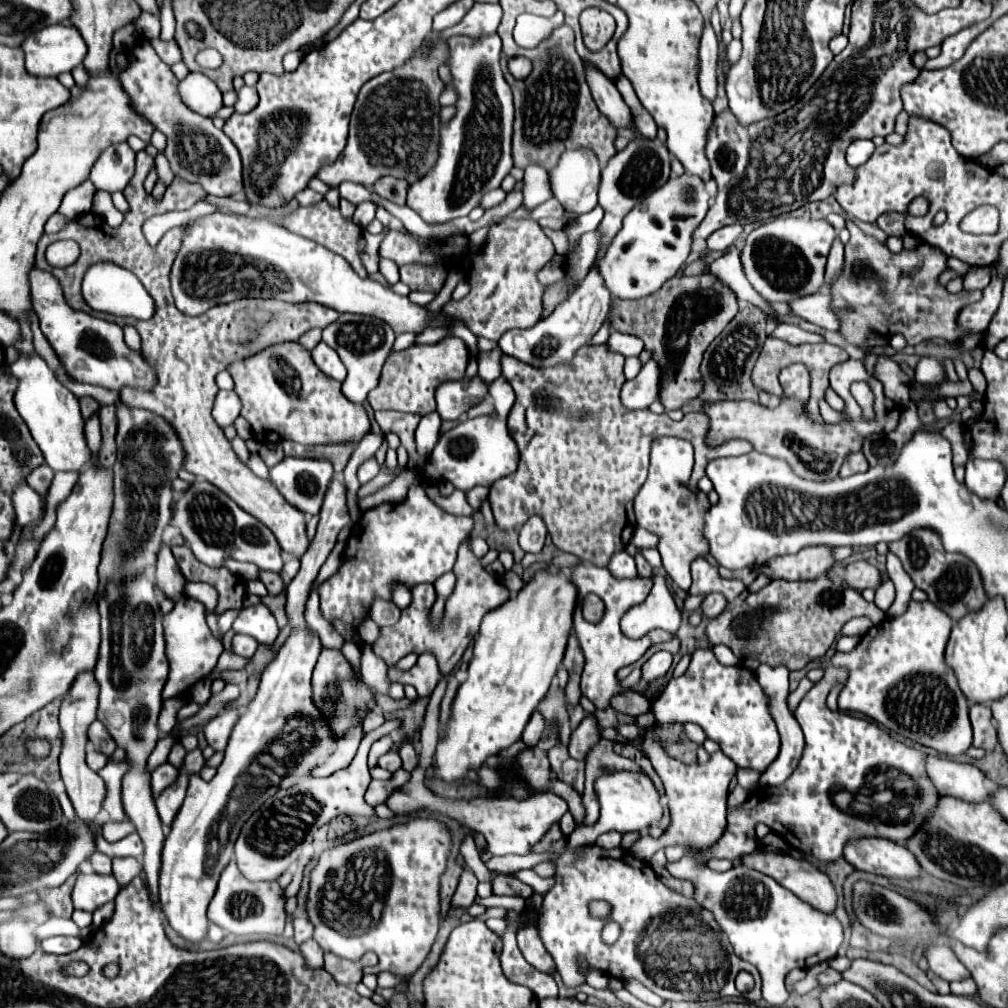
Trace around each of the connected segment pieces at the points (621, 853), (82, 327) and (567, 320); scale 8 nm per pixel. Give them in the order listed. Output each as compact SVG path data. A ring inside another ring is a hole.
M553 825L549 833L533 847L533 853L559 853L557 875L553 889L543 897L539 910L539 935L557 963L557 971L567 987L579 987L585 983L585 971L597 969L615 979L635 979L665 1001L715 1001L723 997L739 997L735 989L735 977L741 969L755 973L753 965L741 961L733 953L725 931L717 925L713 913L703 909L695 899L689 899L669 887L665 887L645 861L637 861L627 849L601 849L585 845L583 857L577 857L579 847L569 847L559 825ZM591 901L607 901L611 913L605 917L593 917L589 911ZM607 921L621 925L623 933L615 945L601 941L601 929Z
M33 267L31 271L31 301L33 309L39 317L39 325L47 341L51 343L53 351L57 353L61 365L65 367L65 373L85 385L97 385L105 389L119 391L123 385L133 385L139 389L151 389L155 383L155 375L145 365L143 355L131 351L123 341L123 329L115 323L91 317L83 311L73 311L63 295L61 285L57 279L51 277L51 273L39 271Z
M593 265L587 277L577 285L577 289L569 295L567 301L557 305L557 309L541 319L533 329L511 329L499 339L499 347L505 355L511 355L531 367L537 369L547 369L547 367L559 367L567 365L571 367L575 353L583 347L589 345L591 337L599 331L603 321L609 315L611 307L611 297L609 291L603 287L603 279Z

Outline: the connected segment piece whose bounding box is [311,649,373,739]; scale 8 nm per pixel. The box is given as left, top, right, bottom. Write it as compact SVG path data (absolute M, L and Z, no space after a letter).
M323 649L319 655L319 661L315 665L313 671L313 701L315 705L321 709L323 717L327 717L327 721L333 727L333 733L341 739L347 729L353 725L353 721L357 721L357 717L363 717L363 707L373 709L373 693L369 687L365 687L365 683L361 679L355 679L355 673L351 669L351 665L347 663L347 659L343 657L343 653L339 649Z

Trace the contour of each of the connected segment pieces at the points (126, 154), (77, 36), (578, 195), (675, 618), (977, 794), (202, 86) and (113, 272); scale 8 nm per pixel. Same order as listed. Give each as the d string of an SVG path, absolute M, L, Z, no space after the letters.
M117 143L113 147L107 147L105 153L101 153L99 161L93 165L91 181L97 189L103 191L123 191L129 179L135 171L135 151L129 149L127 143Z
M49 25L29 35L21 49L25 51L25 69L35 77L57 77L83 63L87 46L81 33L67 25Z
M589 149L565 151L559 165L549 173L555 199L567 213L583 215L597 205L601 165Z
M661 573L653 575L653 589L647 601L629 609L621 621L623 633L633 639L643 637L655 627L669 633L677 633L677 629L681 627L681 611L675 605Z
M927 757L927 775L941 795L957 797L969 803L989 801L993 795L993 789L987 785L985 773L967 763Z
M189 73L183 81L179 81L177 89L179 89L181 101L185 101L185 105L199 115L209 117L223 107L221 91L203 73Z
M111 263L91 265L85 271L81 291L83 291L83 299L87 301L87 305L95 311L111 313L117 317L135 317L141 321L147 321L149 315L155 313L153 297L147 293L147 289L143 289L141 281L131 271L125 271L119 265L111 265Z

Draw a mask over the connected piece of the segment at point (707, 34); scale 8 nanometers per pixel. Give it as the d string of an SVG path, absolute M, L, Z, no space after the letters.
M709 21L699 41L699 87L711 103L717 99L717 35Z

